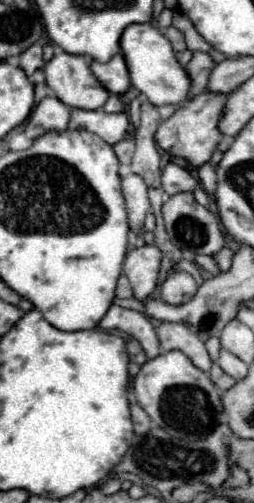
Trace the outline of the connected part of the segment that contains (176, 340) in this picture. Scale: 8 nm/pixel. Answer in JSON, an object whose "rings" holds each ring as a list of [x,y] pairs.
{"rings":[[[161,323],[157,337],[163,351],[183,351],[199,369],[209,371],[213,361],[205,349],[205,343],[183,323]]]}

